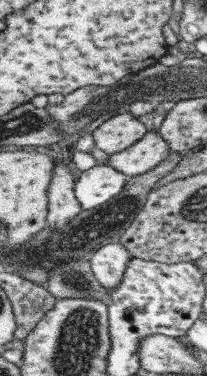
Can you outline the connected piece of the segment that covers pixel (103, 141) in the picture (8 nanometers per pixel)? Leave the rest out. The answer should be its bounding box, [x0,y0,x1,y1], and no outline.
[92,112,147,155]

